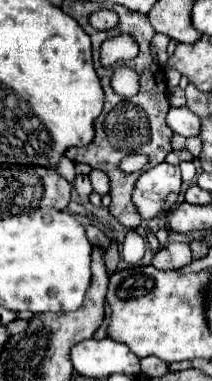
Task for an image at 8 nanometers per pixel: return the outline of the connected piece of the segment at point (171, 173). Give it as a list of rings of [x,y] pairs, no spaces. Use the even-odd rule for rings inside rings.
[[[161,162],[143,172],[135,184],[133,200],[141,218],[157,218],[175,206],[181,190],[181,170],[169,162]]]

